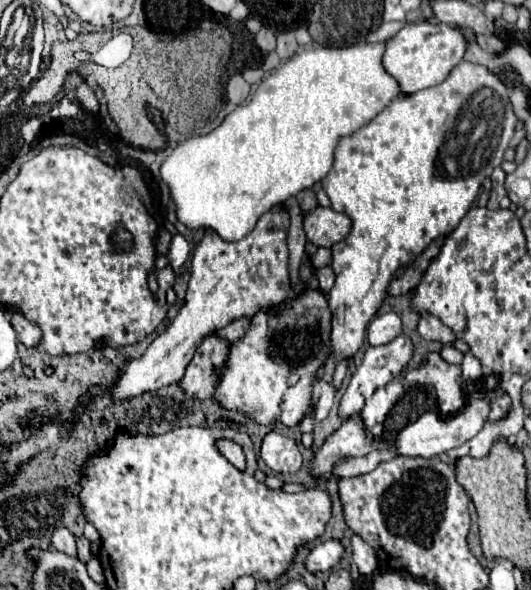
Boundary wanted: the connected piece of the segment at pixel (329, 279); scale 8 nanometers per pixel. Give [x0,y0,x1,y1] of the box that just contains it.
[314,265,336,293]

